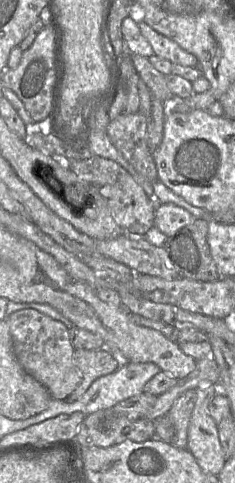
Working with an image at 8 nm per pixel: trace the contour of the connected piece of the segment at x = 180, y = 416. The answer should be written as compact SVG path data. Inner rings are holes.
M196 389L187 390L177 398L167 413L175 428L175 434L171 444L177 448L187 449L188 426L195 401Z

